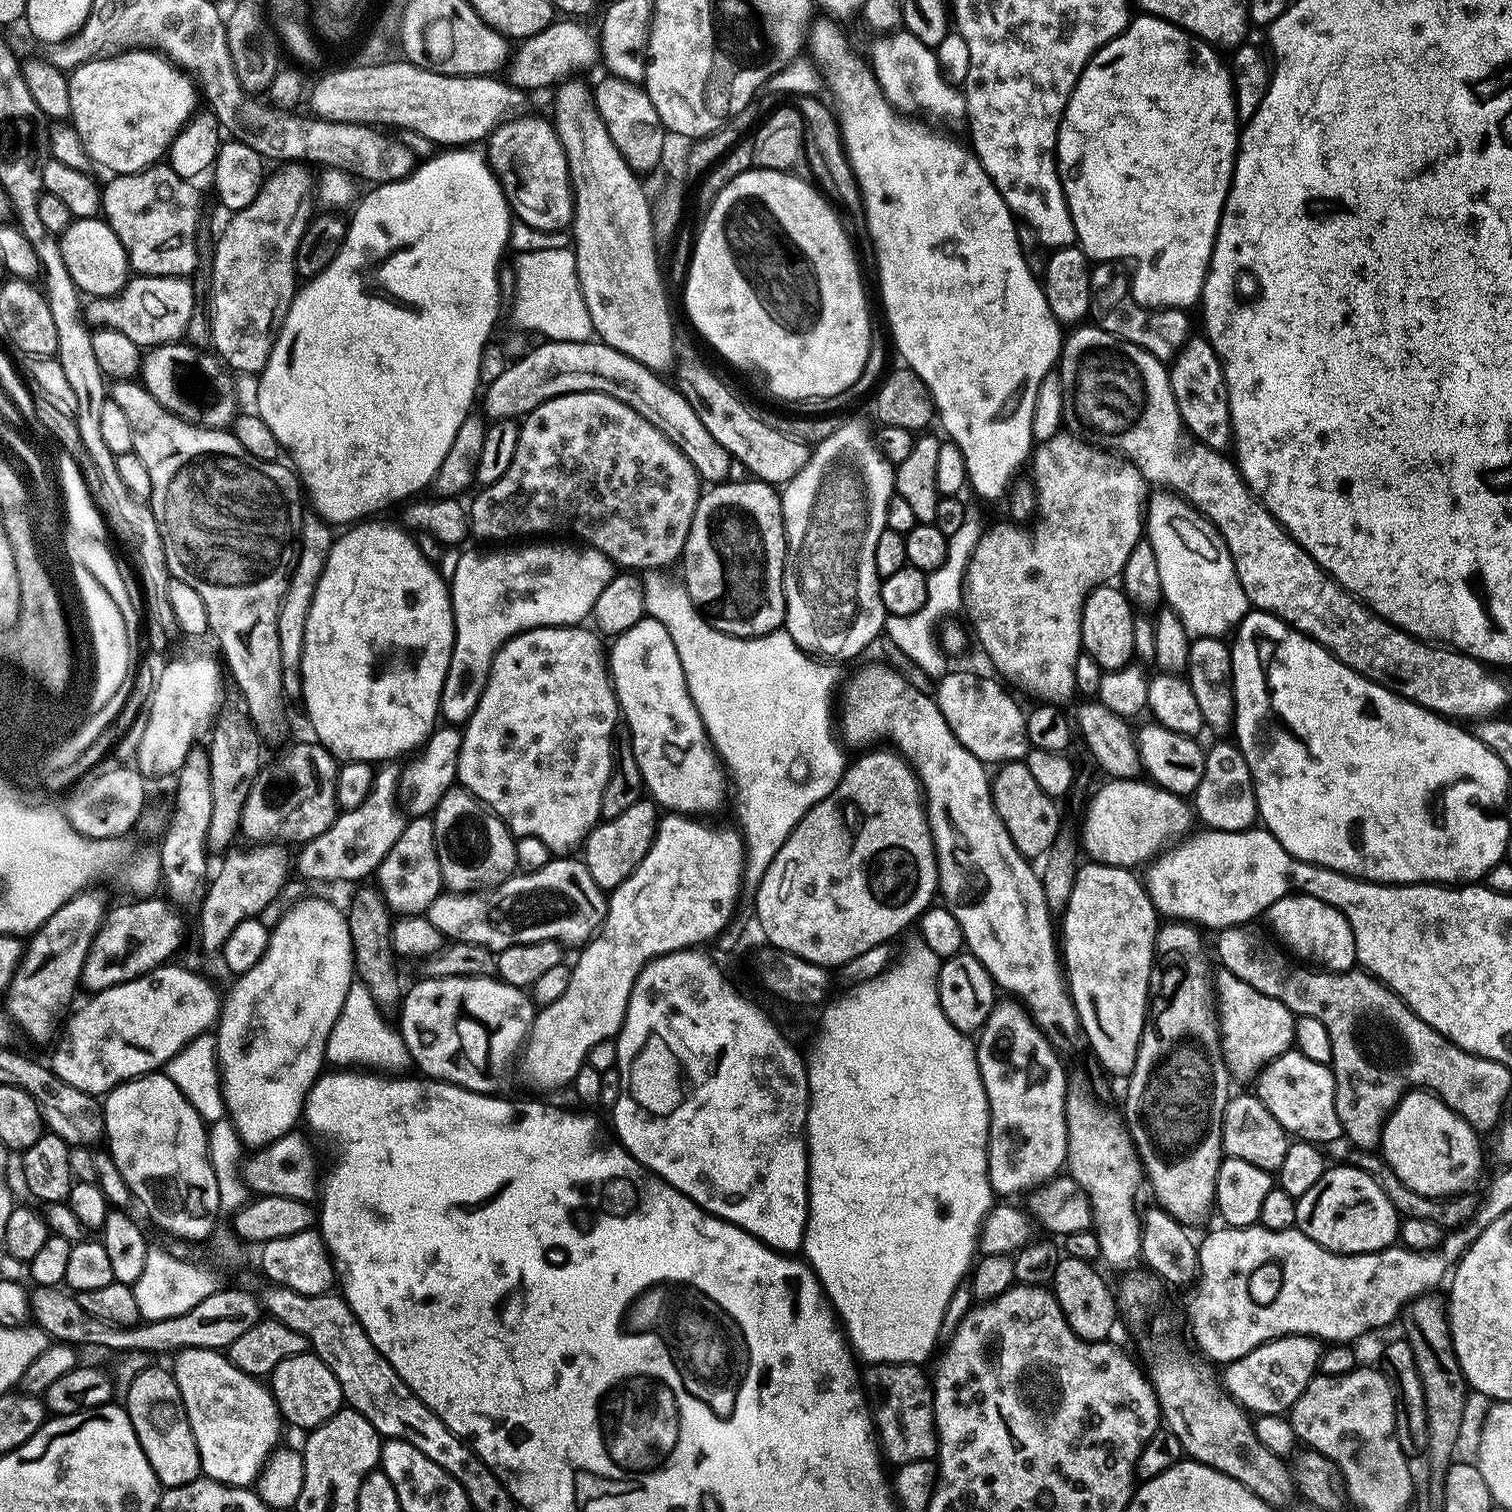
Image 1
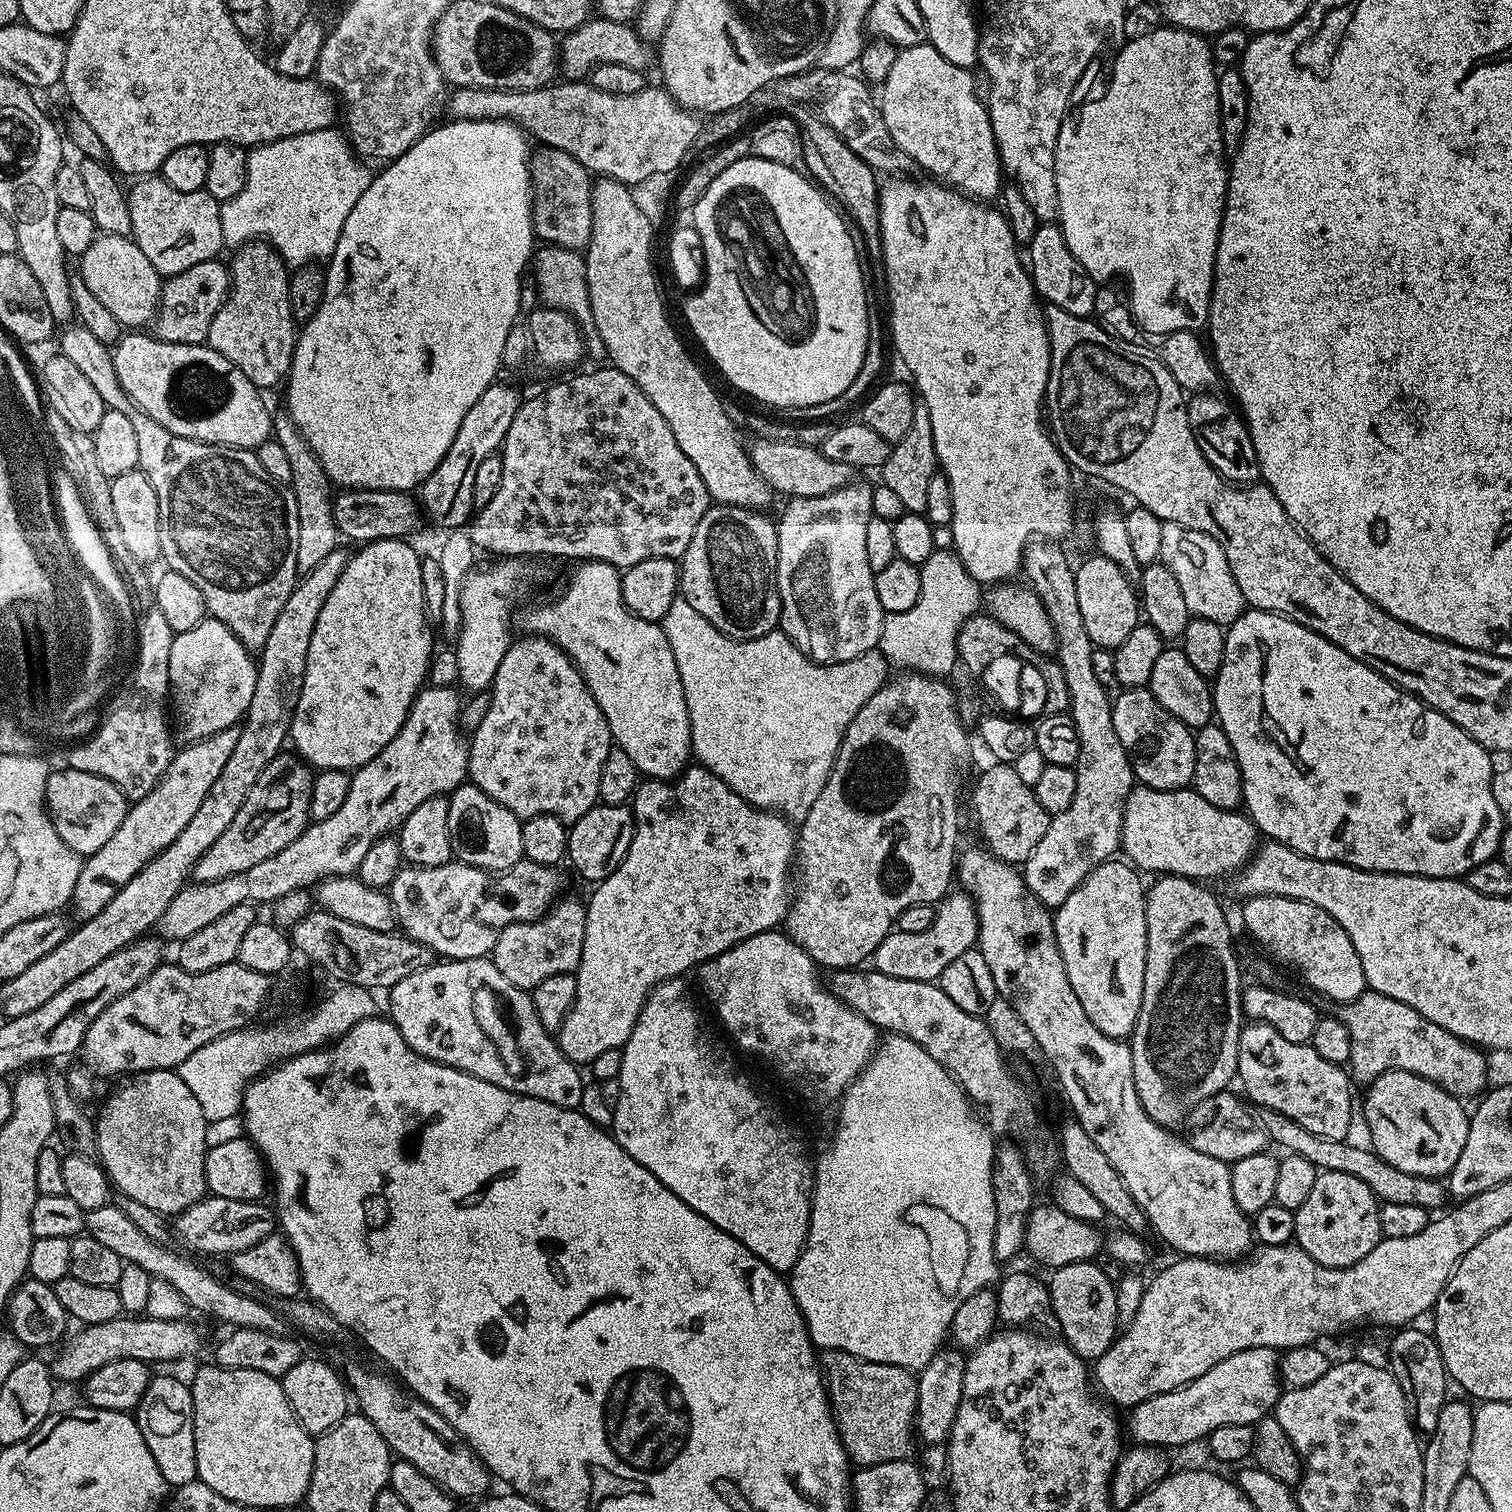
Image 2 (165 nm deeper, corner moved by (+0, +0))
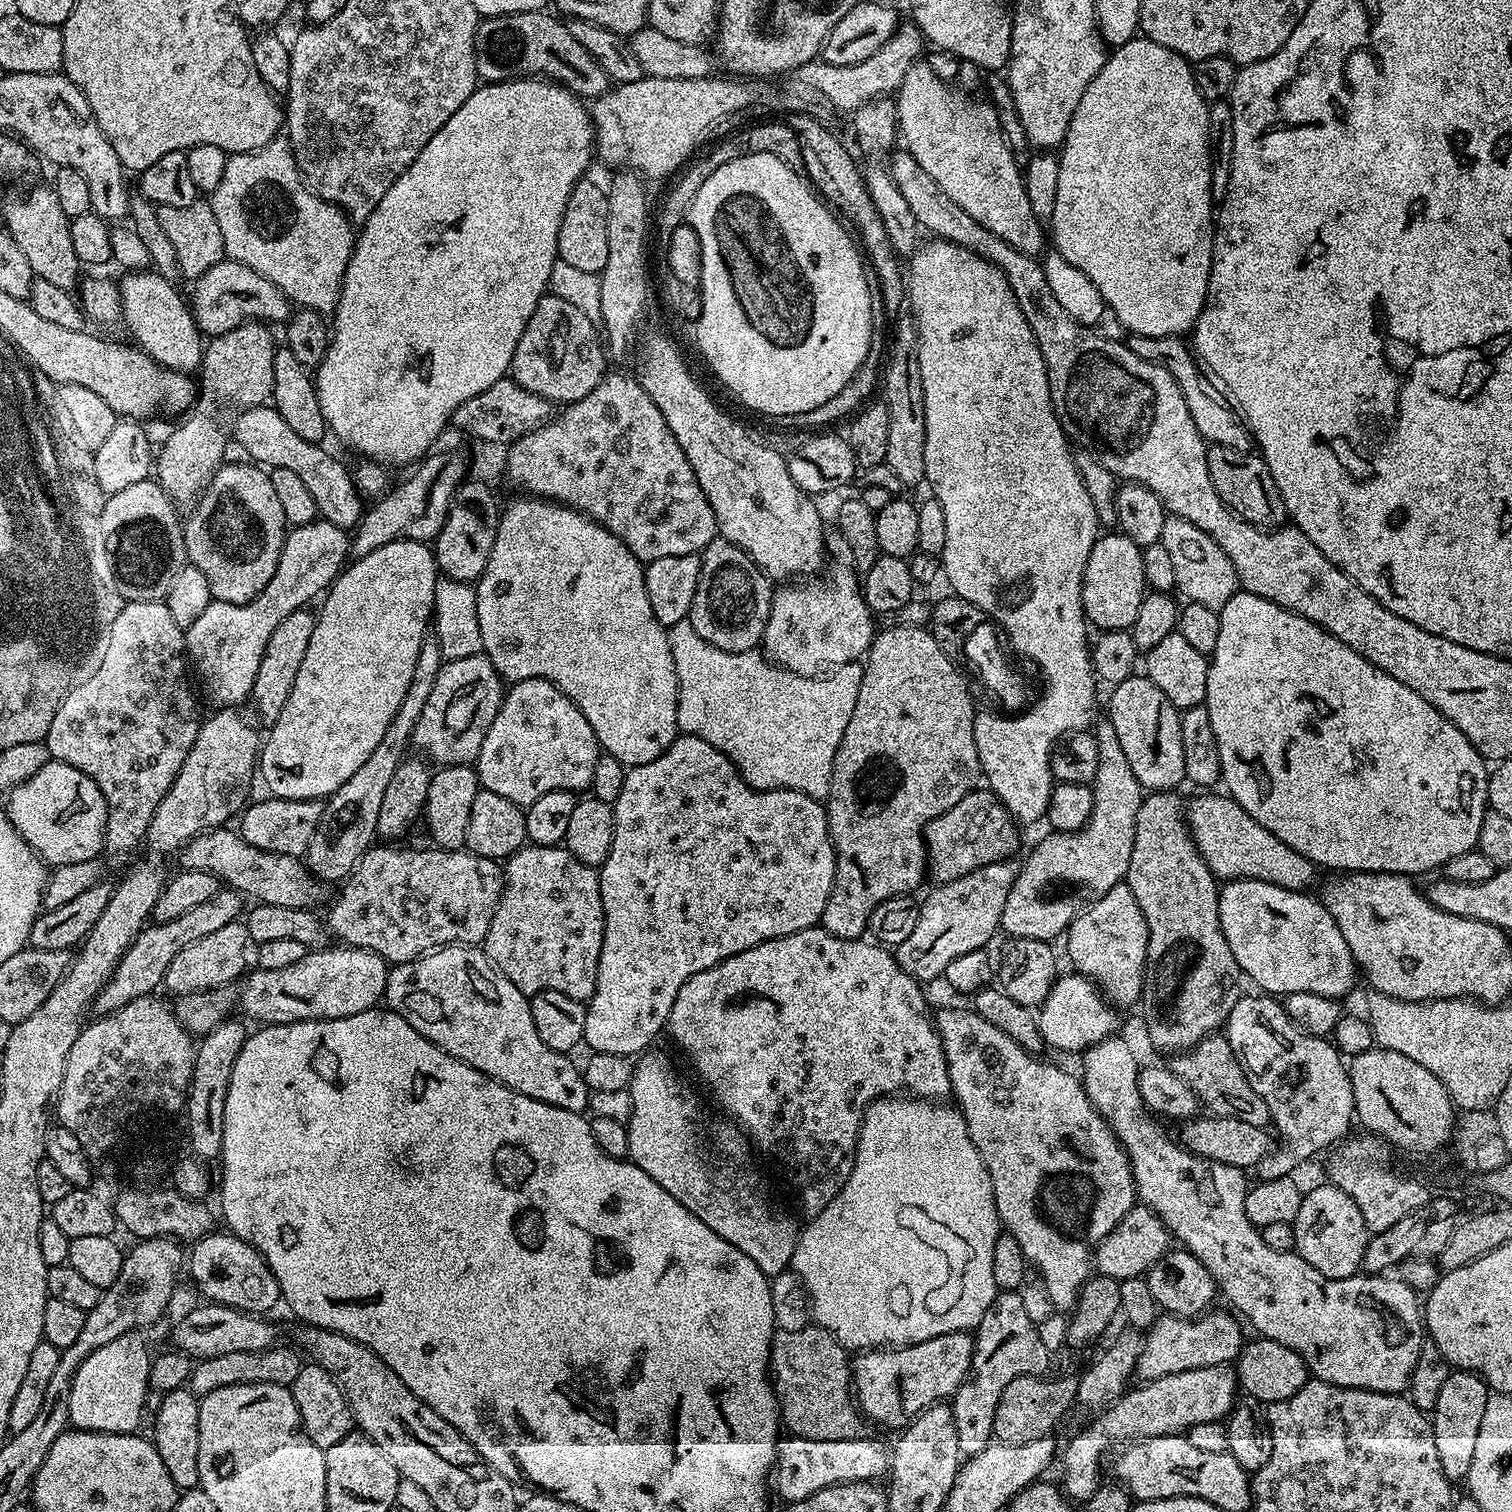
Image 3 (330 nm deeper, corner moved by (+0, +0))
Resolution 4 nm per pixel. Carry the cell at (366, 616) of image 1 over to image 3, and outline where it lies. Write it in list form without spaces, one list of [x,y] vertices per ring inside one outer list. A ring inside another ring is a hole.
[[[399,540],[398,542],[390,542],[365,556],[355,557],[333,580],[331,588],[323,597],[323,600],[325,599],[324,605],[321,606],[320,612],[318,611],[316,616],[314,634],[310,634],[310,646],[306,646],[302,666],[298,666],[298,674],[294,677],[290,698],[286,698],[286,706],[282,706],[282,714],[278,714],[278,722],[271,724],[269,732],[272,733],[266,736],[260,749],[258,776],[259,779],[264,779],[265,786],[272,791],[269,793],[275,799],[324,800],[329,798],[377,749],[383,734],[386,733],[386,728],[390,726],[391,720],[398,713],[398,708],[406,696],[406,690],[409,689],[410,678],[413,677],[414,673],[414,664],[418,659],[419,647],[422,646],[424,637],[430,628],[437,579],[438,569],[433,549],[427,543],[418,540]]]

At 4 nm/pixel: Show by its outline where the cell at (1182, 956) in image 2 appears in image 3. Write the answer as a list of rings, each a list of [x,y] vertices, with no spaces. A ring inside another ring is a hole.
[[[1175,791],[1145,795],[1126,877],[1148,923],[1144,989],[1138,1001],[1144,1007],[1144,1028],[1150,1043],[1171,1054],[1219,1033],[1242,995],[1242,973],[1220,925],[1218,881],[1192,841],[1185,801],[1176,795]]]

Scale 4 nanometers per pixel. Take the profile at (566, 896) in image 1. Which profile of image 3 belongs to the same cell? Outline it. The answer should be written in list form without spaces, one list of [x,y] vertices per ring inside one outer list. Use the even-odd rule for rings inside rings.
[[[372,846],[355,864],[355,868],[343,881],[344,892],[336,896],[332,909],[326,915],[326,928],[329,933],[337,936],[337,941],[353,948],[365,948],[368,952],[376,952],[389,965],[405,964],[411,960],[417,960],[419,956],[425,956],[428,952],[434,952],[438,948],[447,948],[450,944],[466,944],[469,946],[483,945],[486,938],[486,930],[490,930],[490,922],[494,918],[494,910],[498,906],[500,896],[504,892],[504,869],[499,863],[485,856],[479,856],[467,850],[459,852],[446,852],[442,848],[427,846],[428,848],[400,848],[404,846]]]

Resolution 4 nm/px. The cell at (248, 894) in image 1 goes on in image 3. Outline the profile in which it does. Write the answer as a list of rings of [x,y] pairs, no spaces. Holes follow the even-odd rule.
[[[235,920],[230,922],[230,926],[221,926],[219,930],[206,934],[206,938],[198,938],[198,942],[178,950],[170,966],[166,966],[163,987],[176,992],[177,997],[189,996],[192,992],[209,992],[212,988],[223,988],[239,981],[245,975],[249,967],[248,960],[250,964],[248,926],[247,923]]]

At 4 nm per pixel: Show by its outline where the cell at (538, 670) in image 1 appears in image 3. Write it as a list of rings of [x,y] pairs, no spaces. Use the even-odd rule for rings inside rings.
[[[542,678],[517,680],[504,693],[504,701],[500,704],[494,722],[490,722],[490,730],[486,730],[486,742],[482,742],[482,750],[475,762],[476,775],[480,777],[480,787],[485,792],[502,794],[510,802],[527,806],[542,794],[550,794],[554,790],[583,793],[591,789],[594,778],[594,762],[602,754],[602,749],[594,730],[590,730],[590,722],[586,722],[586,714],[574,706],[557,684]]]

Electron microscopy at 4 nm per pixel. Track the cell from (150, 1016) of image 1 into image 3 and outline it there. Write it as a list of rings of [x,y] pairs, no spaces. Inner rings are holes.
[[[321,946],[305,951],[301,960],[294,962],[294,966],[286,966],[286,970],[257,967],[256,972],[249,971],[239,981],[240,996],[235,992],[235,987],[225,986],[212,988],[209,992],[192,992],[189,996],[179,997],[175,1001],[177,1004],[174,1004],[176,1017],[185,1030],[201,1038],[231,1017],[234,1012],[232,1007],[239,1000],[245,1017],[253,1016],[254,1019],[260,1020],[256,1022],[263,1022],[265,1025],[346,1018],[377,1007],[384,1000],[384,991],[388,985],[388,961],[365,948],[328,947]]]

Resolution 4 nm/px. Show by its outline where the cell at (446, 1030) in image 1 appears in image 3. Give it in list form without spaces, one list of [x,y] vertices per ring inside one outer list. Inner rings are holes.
[[[450,944],[447,948],[438,948],[419,956],[417,960],[395,965],[388,973],[384,1000],[387,1007],[406,1018],[406,1022],[410,1022],[418,1034],[454,1058],[466,1062],[474,1070],[486,1074],[491,1080],[497,1080],[518,1094],[526,1094],[562,1110],[583,1113],[588,1108],[590,1089],[586,1086],[581,1069],[577,1065],[575,1068],[565,1053],[550,1050],[550,1046],[538,1038],[538,1030],[534,1030],[534,1018],[530,1018],[529,997],[496,971],[479,947]]]

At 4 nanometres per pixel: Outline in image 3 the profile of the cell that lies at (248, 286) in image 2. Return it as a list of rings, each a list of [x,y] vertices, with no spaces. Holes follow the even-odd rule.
[[[249,322],[221,336],[213,336],[204,344],[204,377],[198,380],[198,395],[183,415],[181,420],[184,421],[169,434],[161,448],[159,445],[154,460],[155,479],[175,503],[191,503],[212,481],[212,475],[225,459],[228,440],[230,444],[229,421],[234,413],[245,408],[258,408],[271,401],[274,354],[278,347],[277,341],[272,341],[272,332],[273,329],[263,322]]]

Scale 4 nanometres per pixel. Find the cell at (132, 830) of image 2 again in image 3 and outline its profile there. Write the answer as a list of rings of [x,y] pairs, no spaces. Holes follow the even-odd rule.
[[[302,607],[294,610],[294,614],[282,618],[282,622],[278,622],[278,630],[274,630],[274,634],[270,634],[270,642],[266,642],[262,662],[258,666],[258,678],[254,678],[250,697],[251,703],[256,703],[256,712],[264,726],[278,722],[278,714],[282,714],[282,706],[286,706],[286,698],[290,698],[298,666],[302,666],[306,646],[310,646],[310,634],[314,634],[316,616],[308,611],[307,607]]]

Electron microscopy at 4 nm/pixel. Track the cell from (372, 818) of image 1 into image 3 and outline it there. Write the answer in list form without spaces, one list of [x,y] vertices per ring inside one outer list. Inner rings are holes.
[[[481,654],[444,662],[414,726],[411,743],[417,744],[429,761],[437,760],[437,765],[475,765],[482,742],[486,742],[486,730],[490,730],[490,722],[494,722],[498,714],[505,691],[505,681],[488,656]]]

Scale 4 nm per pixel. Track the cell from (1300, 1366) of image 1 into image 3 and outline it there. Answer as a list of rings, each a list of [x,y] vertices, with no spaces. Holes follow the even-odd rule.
[[[1226,1364],[1170,1374],[1166,1378],[1149,1380],[1139,1386],[1141,1388],[1129,1387],[1109,1408],[1093,1415],[1089,1419],[1092,1421],[1065,1448],[1063,1445],[1062,1488],[1069,1500],[1073,1502],[1089,1500],[1100,1489],[1102,1483],[1100,1463],[1115,1444],[1123,1445],[1125,1442],[1148,1438],[1179,1436],[1187,1433],[1189,1428],[1198,1426],[1198,1422],[1223,1421],[1238,1400],[1235,1367]]]

